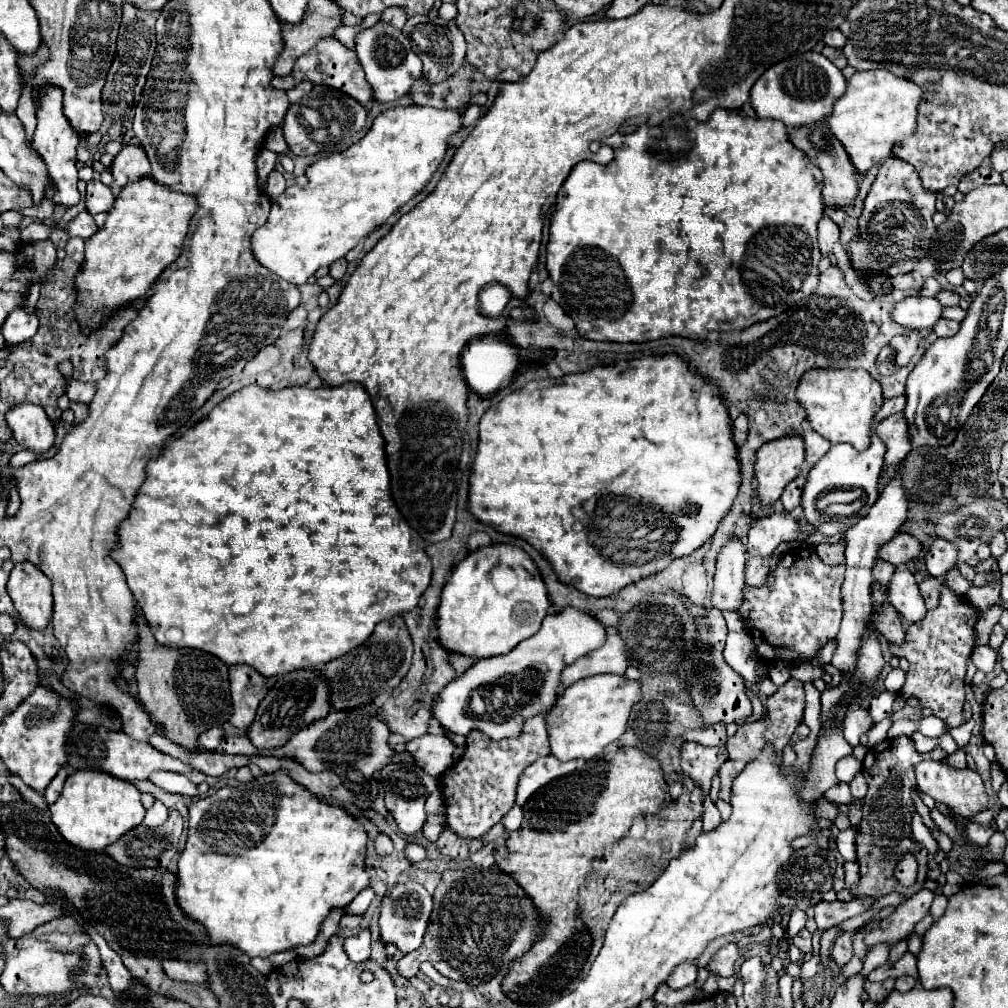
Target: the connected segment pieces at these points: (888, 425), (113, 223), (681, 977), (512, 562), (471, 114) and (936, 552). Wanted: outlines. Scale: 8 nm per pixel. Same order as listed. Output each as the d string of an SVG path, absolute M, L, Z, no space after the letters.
M897 413L893 417L887 417L883 421L877 423L877 435L879 439L885 443L887 451L883 457L883 473L889 467L897 467L905 455L911 451L909 447L909 439L907 439L907 423L905 423L905 415Z
M149 175L125 185L117 195L105 225L85 241L85 263L81 265L83 275L75 279L79 289L79 305L75 307L79 323L95 329L117 307L145 297L159 275L183 253L189 221L195 211L195 195L173 191Z
M693 961L683 963L681 967L677 967L677 971L673 971L673 977L667 979L667 985L671 989L683 989L687 985L691 985L697 979L697 967L693 965Z
M493 543L469 553L445 583L437 611L439 641L449 651L475 659L509 653L519 641L539 631L549 607L545 581L533 559L519 547Z
M469 105L469 107L465 109L465 127L475 125L481 115L483 115L483 105Z
M937 539L929 553L925 555L925 563L927 563L927 571L935 577L945 575L949 569L957 567L957 545L949 543L945 539Z

